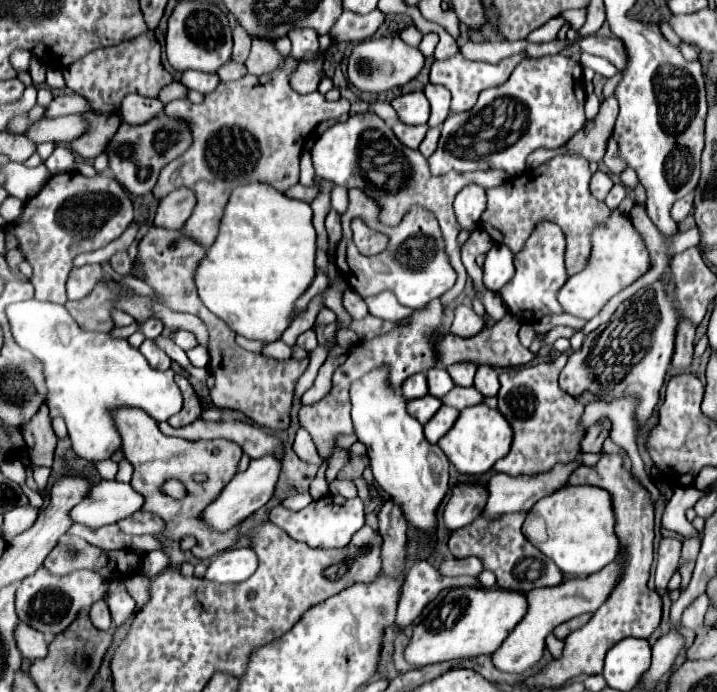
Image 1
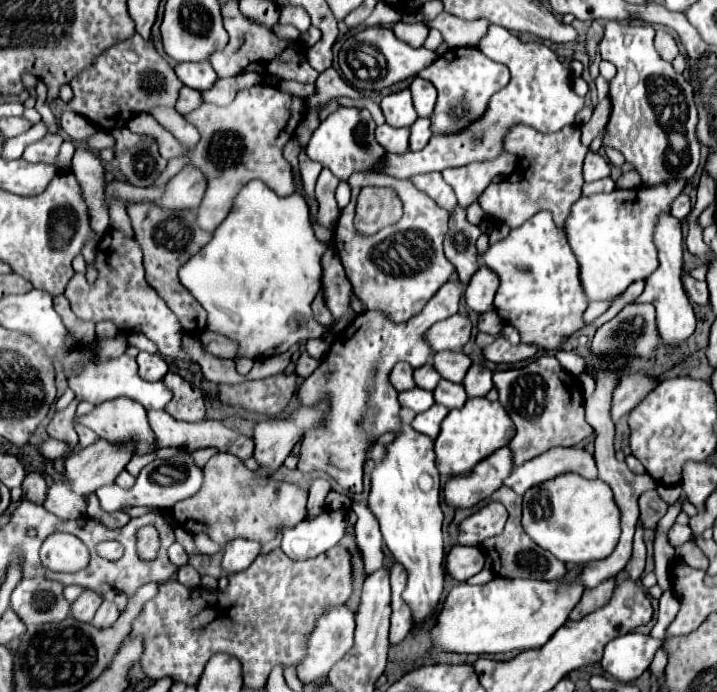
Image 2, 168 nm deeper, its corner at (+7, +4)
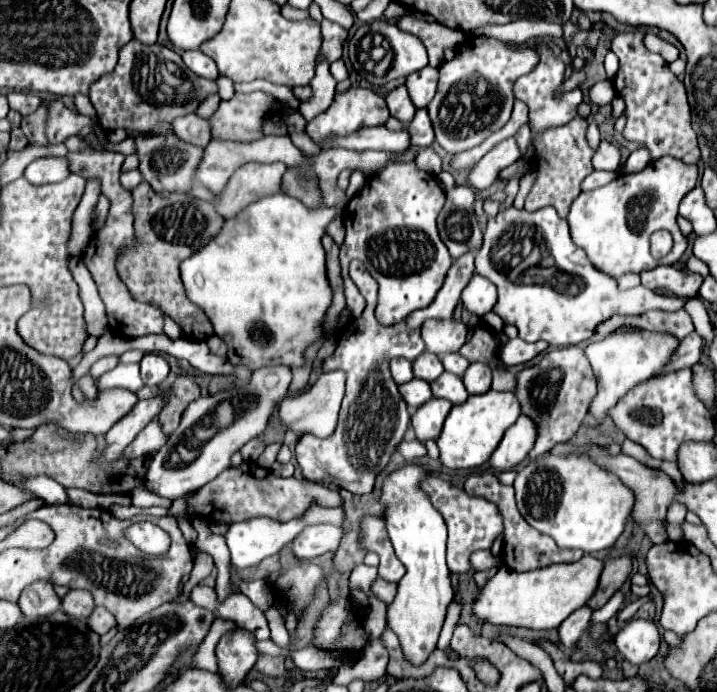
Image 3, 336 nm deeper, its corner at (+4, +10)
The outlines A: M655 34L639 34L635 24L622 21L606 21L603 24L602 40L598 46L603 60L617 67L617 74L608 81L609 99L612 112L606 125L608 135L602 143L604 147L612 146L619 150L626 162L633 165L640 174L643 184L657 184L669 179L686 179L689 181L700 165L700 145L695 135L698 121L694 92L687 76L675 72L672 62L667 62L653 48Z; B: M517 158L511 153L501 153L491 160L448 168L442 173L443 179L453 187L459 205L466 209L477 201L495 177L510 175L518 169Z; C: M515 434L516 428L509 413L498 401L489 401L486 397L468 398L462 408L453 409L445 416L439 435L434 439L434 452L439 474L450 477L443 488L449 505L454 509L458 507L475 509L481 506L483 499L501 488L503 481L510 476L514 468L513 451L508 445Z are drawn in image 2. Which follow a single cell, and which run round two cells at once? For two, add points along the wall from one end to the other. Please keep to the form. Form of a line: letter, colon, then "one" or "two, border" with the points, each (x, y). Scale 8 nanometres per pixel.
A: one
B: one
C: two, border (507, 445), (495, 449), (481, 459), (469, 473), (450, 477)

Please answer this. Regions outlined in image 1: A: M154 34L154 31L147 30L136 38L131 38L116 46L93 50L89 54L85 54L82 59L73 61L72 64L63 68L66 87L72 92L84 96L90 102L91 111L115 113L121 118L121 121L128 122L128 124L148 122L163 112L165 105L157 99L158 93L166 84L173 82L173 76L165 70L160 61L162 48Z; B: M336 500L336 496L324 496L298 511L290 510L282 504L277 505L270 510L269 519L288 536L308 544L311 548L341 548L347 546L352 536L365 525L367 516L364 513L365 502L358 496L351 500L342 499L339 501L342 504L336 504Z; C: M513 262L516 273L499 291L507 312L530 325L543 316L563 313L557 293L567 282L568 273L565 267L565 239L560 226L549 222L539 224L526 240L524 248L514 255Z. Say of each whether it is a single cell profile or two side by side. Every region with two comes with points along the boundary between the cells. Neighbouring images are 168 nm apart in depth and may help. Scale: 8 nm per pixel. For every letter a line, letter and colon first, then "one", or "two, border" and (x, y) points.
A: two, border (156, 98), (130, 92), (119, 103), (116, 113)
B: one
C: one

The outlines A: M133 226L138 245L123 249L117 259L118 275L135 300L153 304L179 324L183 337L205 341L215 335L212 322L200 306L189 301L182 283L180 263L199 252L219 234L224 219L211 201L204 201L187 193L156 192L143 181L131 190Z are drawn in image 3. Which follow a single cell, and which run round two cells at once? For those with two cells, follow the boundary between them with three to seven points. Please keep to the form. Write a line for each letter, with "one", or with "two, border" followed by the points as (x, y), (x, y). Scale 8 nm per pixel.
A: one

